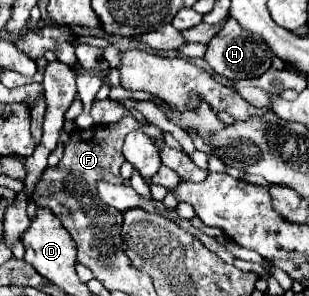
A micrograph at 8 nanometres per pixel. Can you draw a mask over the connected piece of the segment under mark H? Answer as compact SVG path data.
M231 17L227 19L225 27L211 39L211 43L207 45L207 53L205 53L205 61L211 65L211 69L215 73L219 73L221 77L227 77L233 81L235 79L253 79L253 77L263 75L271 67L271 57L273 57L273 53L263 43L263 39L249 35Z

